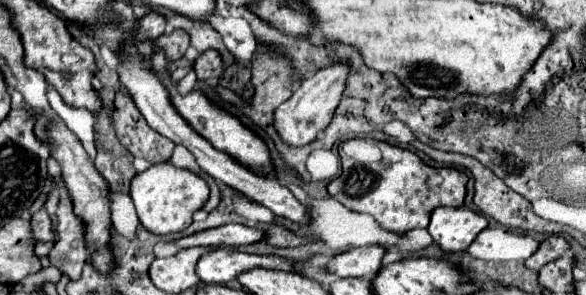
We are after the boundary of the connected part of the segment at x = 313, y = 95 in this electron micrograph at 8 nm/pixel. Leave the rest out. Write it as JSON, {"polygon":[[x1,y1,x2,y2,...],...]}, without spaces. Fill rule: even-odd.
{"polygon":[[338,60,332,66,326,66,324,70,314,72,310,78,306,76,298,84,296,92,274,112,274,126,284,142,288,142,290,146,304,146,316,140,318,132,322,132,334,116,334,110,342,98,344,82,348,74,350,74,350,64,346,60]]}

